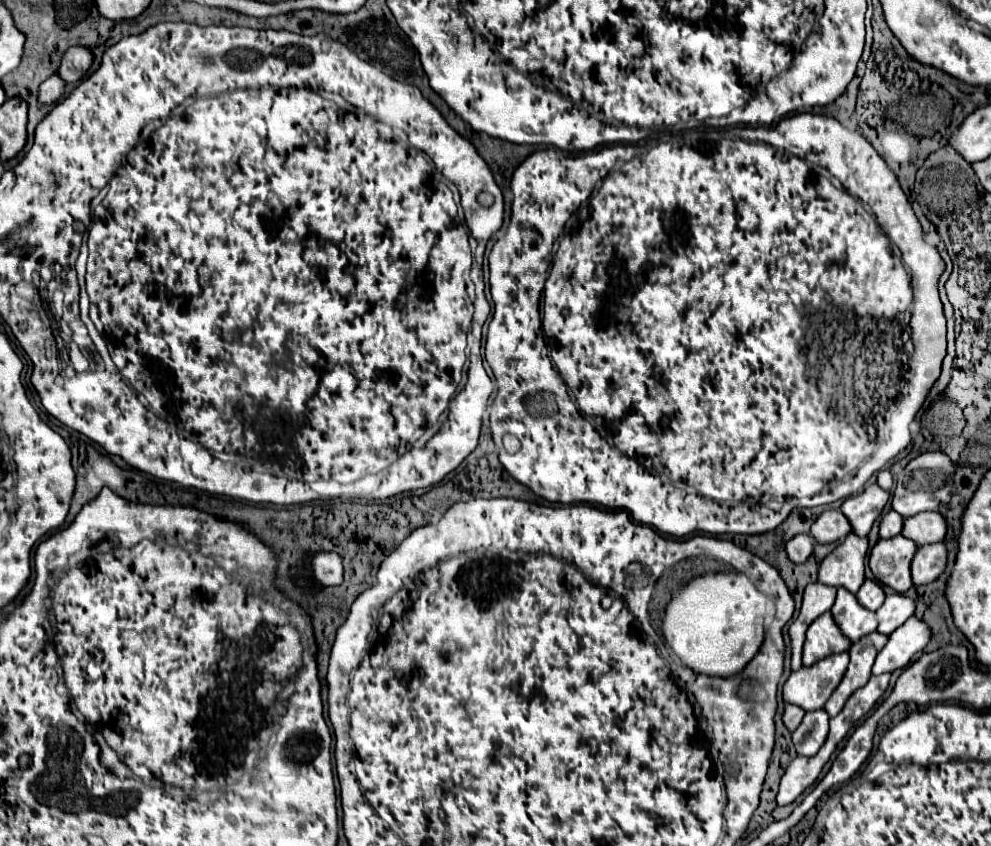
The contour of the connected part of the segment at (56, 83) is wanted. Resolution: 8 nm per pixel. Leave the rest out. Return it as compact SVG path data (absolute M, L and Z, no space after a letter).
M52 74L42 86L40 86L40 102L42 104L54 104L64 96L66 80L62 80L60 74Z

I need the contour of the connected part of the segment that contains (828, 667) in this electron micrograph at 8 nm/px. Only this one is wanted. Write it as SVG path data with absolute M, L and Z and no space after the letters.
M848 652L832 654L812 666L802 666L792 672L784 684L784 700L804 708L806 712L822 708L840 684L848 660Z

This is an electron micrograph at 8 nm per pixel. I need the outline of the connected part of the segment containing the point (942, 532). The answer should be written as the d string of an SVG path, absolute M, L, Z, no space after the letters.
M920 512L916 516L910 516L904 520L902 534L910 540L914 540L918 546L942 542L946 536L946 518L940 512Z

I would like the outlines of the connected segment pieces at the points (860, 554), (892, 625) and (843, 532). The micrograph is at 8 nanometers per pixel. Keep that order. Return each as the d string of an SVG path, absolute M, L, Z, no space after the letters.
M850 534L830 552L818 570L818 580L828 586L844 586L850 592L858 592L864 582L864 560L868 552L868 538Z
M890 594L878 614L878 632L892 634L898 626L902 626L916 612L916 602L904 594Z
M828 510L818 516L818 520L812 524L810 534L820 544L840 542L850 534L850 528L852 528L852 524L850 524L850 520L846 520L844 514L840 514L838 510Z

